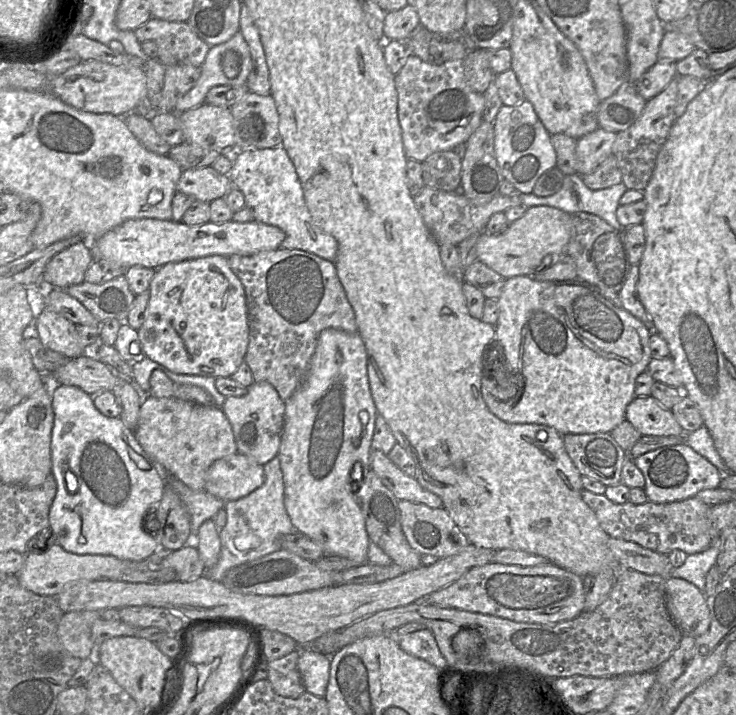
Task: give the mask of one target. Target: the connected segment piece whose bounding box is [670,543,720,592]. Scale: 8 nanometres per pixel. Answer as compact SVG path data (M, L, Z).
M714 543L702 552L685 555L675 563L670 577L687 580L704 592L707 573L716 564L719 552L719 543Z

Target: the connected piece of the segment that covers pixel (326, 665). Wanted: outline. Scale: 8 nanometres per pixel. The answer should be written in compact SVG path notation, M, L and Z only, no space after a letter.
M300 648L297 666L306 691L324 697L330 677L330 657L315 650Z

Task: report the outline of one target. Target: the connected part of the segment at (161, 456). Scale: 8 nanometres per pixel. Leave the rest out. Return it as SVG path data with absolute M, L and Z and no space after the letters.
M145 395L133 433L153 462L194 491L204 490L207 471L216 460L237 453L231 424L216 405Z

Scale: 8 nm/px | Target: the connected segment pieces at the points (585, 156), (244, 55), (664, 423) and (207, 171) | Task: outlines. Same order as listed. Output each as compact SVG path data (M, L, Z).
M598 127L576 141L575 171L579 175L594 171L609 155L616 133Z
M238 31L228 41L210 47L200 69L201 74L196 84L178 99L174 113L179 114L203 104L205 102L206 94L215 86L241 86L246 83L251 69L251 56L242 33Z
M636 396L626 408L626 419L642 436L679 436L685 434L671 410L662 407L650 396Z
M208 166L183 170L177 183L177 192L210 203L224 198L233 187L229 175L222 175Z

